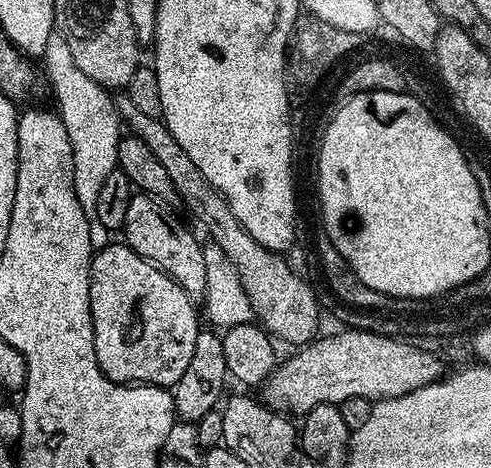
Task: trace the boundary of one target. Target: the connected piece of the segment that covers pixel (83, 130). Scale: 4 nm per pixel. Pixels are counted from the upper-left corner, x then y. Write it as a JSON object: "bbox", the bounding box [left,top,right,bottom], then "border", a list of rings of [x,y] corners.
{"bbox":[41,31,121,250],"border":[[[53,31],[49,35],[49,43],[45,43],[41,64],[47,72],[51,93],[55,96],[54,108],[65,123],[65,131],[73,147],[73,183],[77,199],[81,203],[81,211],[85,211],[85,219],[89,223],[91,243],[96,250],[101,250],[109,243],[109,230],[95,217],[97,191],[101,191],[101,183],[105,183],[105,179],[113,175],[119,164],[117,151],[121,140],[121,118],[117,101],[105,86],[93,83],[93,79],[89,79],[89,75],[85,75],[85,71],[77,67],[77,62],[69,51],[69,43],[65,43],[60,33]]]}

